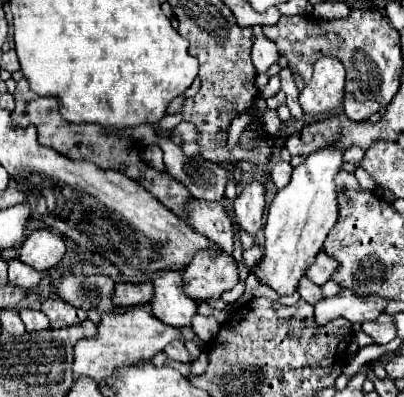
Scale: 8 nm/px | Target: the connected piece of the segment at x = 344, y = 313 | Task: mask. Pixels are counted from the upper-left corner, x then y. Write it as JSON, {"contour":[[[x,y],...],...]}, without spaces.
{"contour":[[[342,290],[340,294],[332,298],[320,300],[314,310],[316,310],[316,322],[326,324],[334,318],[346,318],[352,324],[354,322],[368,322],[378,318],[380,314],[386,312],[388,298],[380,296],[356,296],[352,290]]]}

